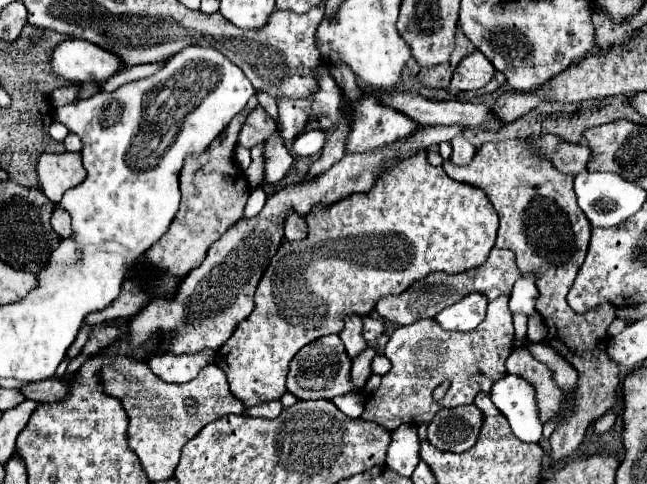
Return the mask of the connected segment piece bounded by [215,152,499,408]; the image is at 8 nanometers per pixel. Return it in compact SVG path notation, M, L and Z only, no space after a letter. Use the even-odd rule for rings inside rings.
M419 152L393 164L369 192L351 194L331 206L315 208L307 216L307 224L309 236L305 240L285 240L281 244L257 286L255 310L215 354L215 364L225 372L231 394L247 408L279 400L287 392L285 376L293 356L305 344L339 332L345 324L345 316L367 316L379 298L401 294L411 282L431 272L457 274L481 266L495 246L499 218L481 190L451 180L443 168L435 168L427 162L427 152Z

